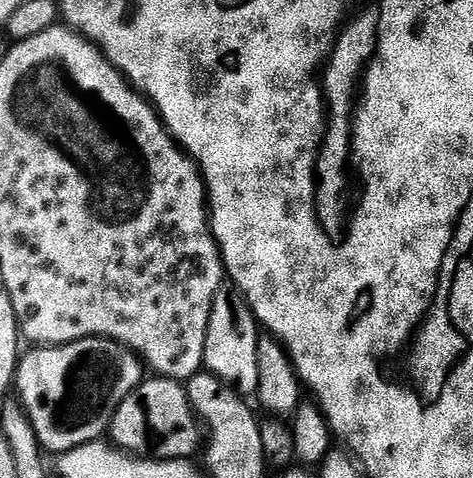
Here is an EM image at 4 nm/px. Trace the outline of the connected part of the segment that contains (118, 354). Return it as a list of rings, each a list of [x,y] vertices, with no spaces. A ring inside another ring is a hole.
[[[81,339],[59,347],[35,346],[27,355],[25,352],[19,358],[16,398],[32,421],[32,429],[43,452],[54,451],[53,454],[59,456],[85,443],[101,440],[107,434],[116,409],[120,409],[124,397],[132,394],[143,378],[144,364],[141,358],[128,348],[113,343],[111,339]]]

